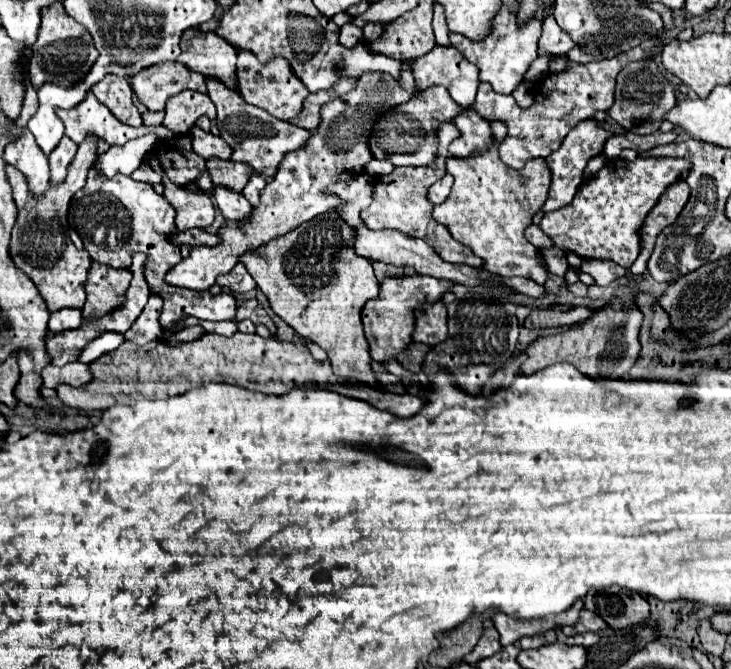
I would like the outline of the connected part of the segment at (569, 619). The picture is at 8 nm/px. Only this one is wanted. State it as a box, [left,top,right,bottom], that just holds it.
[494,600,584,646]

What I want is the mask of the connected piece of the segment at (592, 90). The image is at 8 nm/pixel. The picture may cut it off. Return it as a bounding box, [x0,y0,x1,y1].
[472,40,654,170]

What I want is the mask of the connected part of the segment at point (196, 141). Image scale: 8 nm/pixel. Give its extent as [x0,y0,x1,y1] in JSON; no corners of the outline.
[188,126,230,160]

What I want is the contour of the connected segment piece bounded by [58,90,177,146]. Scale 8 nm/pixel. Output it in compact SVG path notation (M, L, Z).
M92 90L86 94L86 100L82 100L82 104L76 104L70 110L58 110L58 116L66 124L68 136L76 144L80 144L88 134L96 134L100 140L118 146L148 133L154 133L162 142L170 142L177 136L163 125L134 127L122 124L110 114L110 110L104 104L100 104L92 96Z

